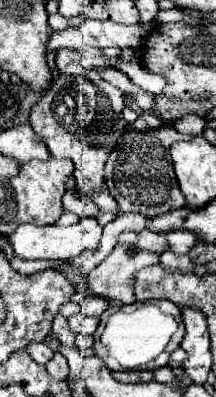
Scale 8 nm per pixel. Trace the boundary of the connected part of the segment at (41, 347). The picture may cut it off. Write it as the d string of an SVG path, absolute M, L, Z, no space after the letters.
M31 342L27 346L27 354L37 362L37 364L47 364L53 358L53 350L45 342Z

